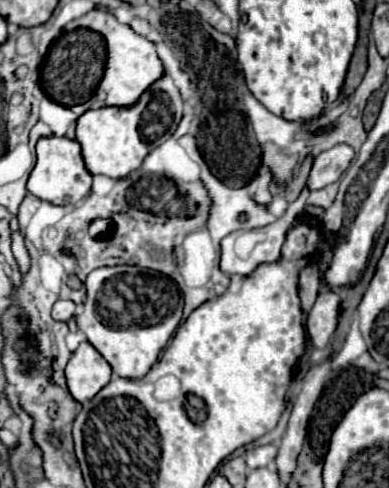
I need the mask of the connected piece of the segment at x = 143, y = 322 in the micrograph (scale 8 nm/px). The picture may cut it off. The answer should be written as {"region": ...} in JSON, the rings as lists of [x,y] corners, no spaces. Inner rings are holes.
{"region":[[[139,266],[95,268],[85,280],[85,288],[87,300],[75,316],[77,328],[117,376],[143,378],[181,322],[181,290],[169,276]]]}

